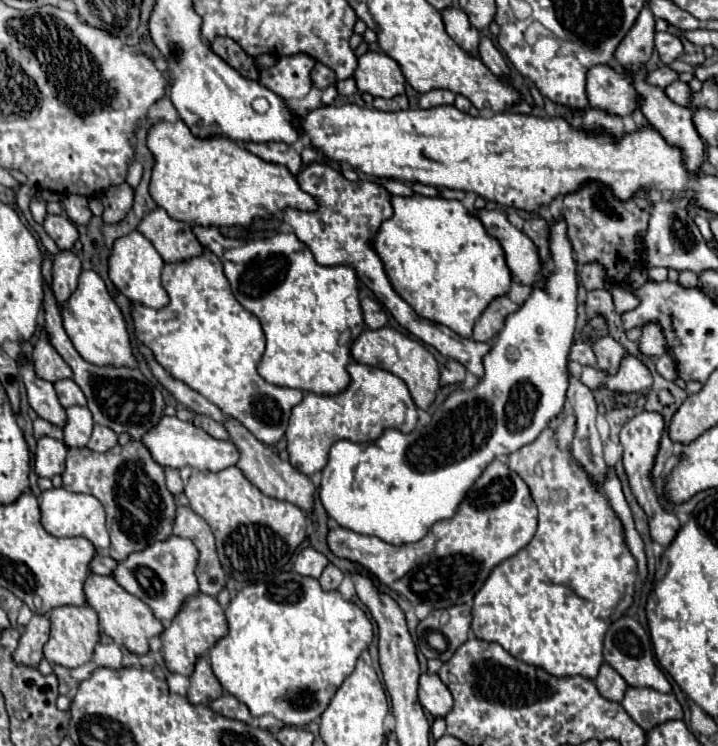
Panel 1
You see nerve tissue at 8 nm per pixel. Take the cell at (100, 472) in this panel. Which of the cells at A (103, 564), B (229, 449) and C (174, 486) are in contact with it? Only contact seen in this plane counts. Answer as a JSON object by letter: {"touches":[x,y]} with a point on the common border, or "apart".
{"A":{"touches":[112,557]},"B":{"touches":[151,454]},"C":{"touches":[165,483]}}

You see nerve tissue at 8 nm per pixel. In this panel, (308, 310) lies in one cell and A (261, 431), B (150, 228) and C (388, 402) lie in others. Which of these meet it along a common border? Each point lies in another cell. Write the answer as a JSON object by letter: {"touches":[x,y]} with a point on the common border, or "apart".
{"A":{"touches":[259,323]},"B":{"touches":[197,237]},"C":{"touches":[336,393]}}

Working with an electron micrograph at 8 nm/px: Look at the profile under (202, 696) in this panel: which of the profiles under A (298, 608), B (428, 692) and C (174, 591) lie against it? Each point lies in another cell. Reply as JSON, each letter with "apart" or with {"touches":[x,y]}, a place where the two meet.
{"A":{"touches":[215,674]},"B":"apart","C":"apart"}

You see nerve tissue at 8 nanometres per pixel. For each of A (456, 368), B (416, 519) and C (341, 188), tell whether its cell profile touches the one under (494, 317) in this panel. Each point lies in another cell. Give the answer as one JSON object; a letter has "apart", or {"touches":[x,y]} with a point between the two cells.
{"A":"apart","B":{"touches":[503,324]},"C":{"touches":[480,341]}}

